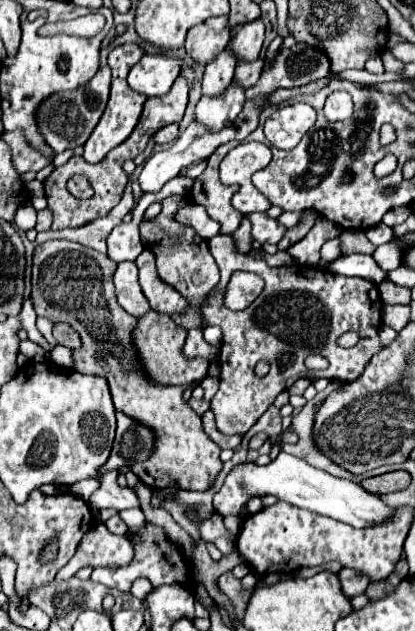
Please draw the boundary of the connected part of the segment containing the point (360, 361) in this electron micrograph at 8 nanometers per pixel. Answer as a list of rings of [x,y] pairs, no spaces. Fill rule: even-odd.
[[[231,236],[211,238],[209,250],[219,266],[221,280],[207,296],[201,310],[203,326],[221,326],[223,330],[219,356],[221,386],[211,400],[219,432],[245,436],[259,416],[275,402],[277,394],[291,388],[299,378],[329,378],[337,382],[359,378],[367,362],[383,348],[377,334],[381,326],[381,298],[373,282],[333,276],[319,268],[309,268],[309,272],[305,272],[299,264],[271,268],[261,256],[253,258],[251,254],[241,254]],[[243,270],[259,274],[265,280],[265,290],[247,310],[233,312],[223,304],[225,282],[229,282],[233,272]],[[349,330],[361,332],[361,342],[355,348],[339,348],[339,336]],[[309,354],[327,358],[329,366],[325,370],[307,370],[305,358]],[[259,360],[271,362],[271,370],[263,378],[255,374],[255,364]]]

